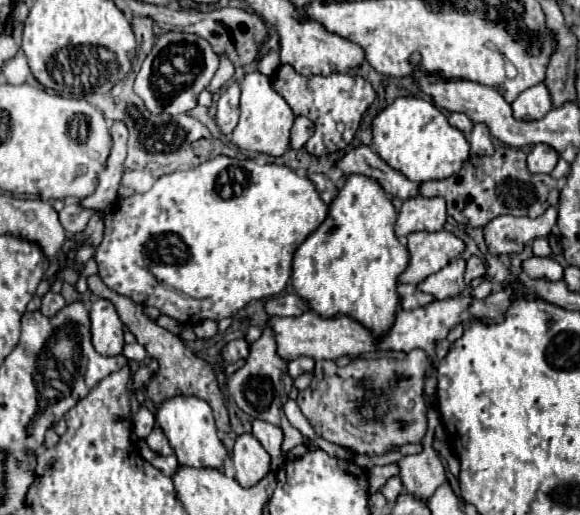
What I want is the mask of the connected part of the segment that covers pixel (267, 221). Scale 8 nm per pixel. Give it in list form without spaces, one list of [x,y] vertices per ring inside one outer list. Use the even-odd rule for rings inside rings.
[[[215,157],[209,159],[207,163],[201,163],[199,167],[193,167],[189,171],[183,173],[171,173],[171,175],[163,175],[155,181],[155,185],[141,195],[131,195],[127,199],[119,199],[117,205],[113,203],[113,207],[105,213],[105,235],[101,245],[97,247],[95,253],[95,261],[99,267],[99,277],[103,279],[103,283],[117,291],[119,295],[125,295],[129,299],[133,299],[135,303],[147,307],[157,307],[163,315],[173,317],[175,321],[179,321],[181,325],[197,325],[205,319],[213,319],[213,321],[221,321],[225,317],[235,315],[237,311],[241,311],[249,301],[255,299],[269,299],[279,295],[289,277],[292,275],[292,261],[295,249],[325,221],[327,217],[327,205],[321,201],[315,185],[307,179],[301,177],[297,173],[293,173],[289,167],[283,165],[257,165],[251,159],[231,159],[231,157]]]

